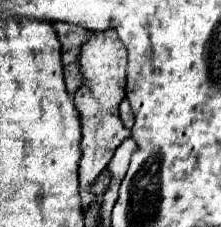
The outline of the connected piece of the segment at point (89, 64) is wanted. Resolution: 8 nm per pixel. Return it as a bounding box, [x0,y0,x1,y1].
[75,30,131,210]

